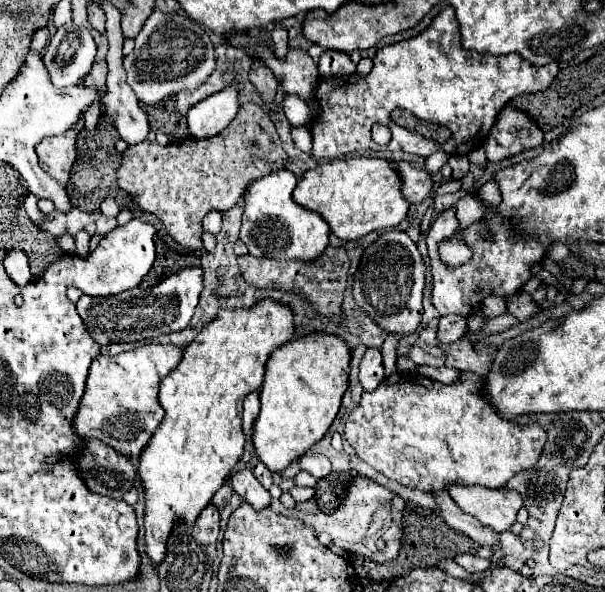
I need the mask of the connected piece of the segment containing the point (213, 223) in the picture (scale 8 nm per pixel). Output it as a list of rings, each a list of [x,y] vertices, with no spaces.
[[[209,211],[207,217],[203,219],[203,229],[211,235],[217,235],[221,231],[221,213],[219,211]]]

